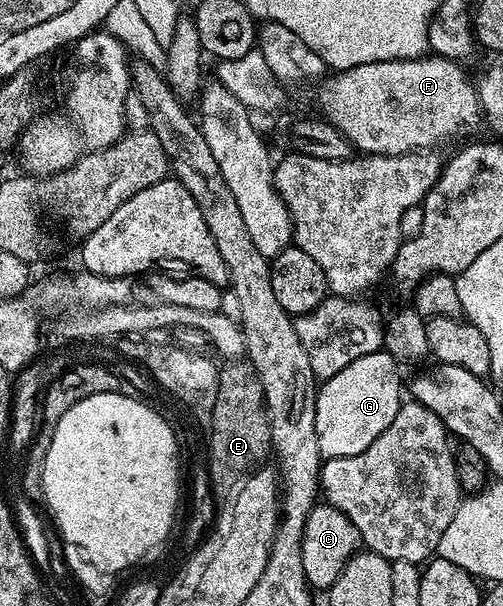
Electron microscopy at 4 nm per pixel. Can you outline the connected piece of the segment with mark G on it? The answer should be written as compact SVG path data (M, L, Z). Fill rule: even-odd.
M386 351L370 353L361 359L353 359L349 367L326 378L315 394L315 430L317 447L321 455L344 457L361 455L381 431L393 423L401 404L399 397L399 369L394 357Z

